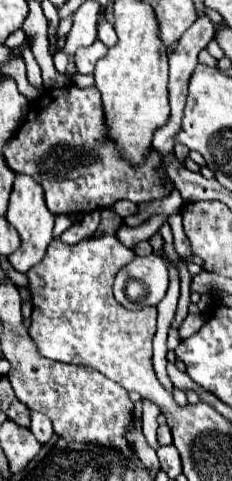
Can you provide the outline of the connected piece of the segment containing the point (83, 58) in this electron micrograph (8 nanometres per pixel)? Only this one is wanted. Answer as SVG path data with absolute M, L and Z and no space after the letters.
M96 40L92 46L88 46L88 48L80 48L78 52L76 52L76 70L80 72L80 74L90 74L90 68L94 68L96 66L96 60L98 58L102 58L104 54L106 54L106 46L100 42L100 40Z

